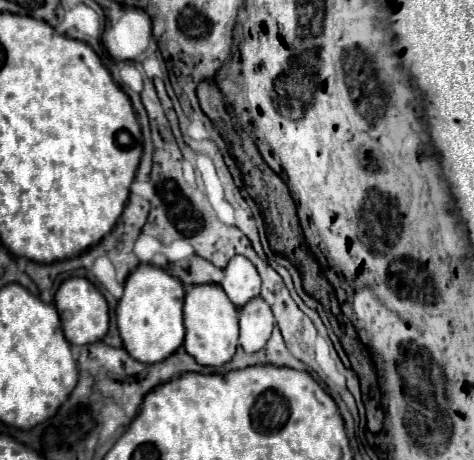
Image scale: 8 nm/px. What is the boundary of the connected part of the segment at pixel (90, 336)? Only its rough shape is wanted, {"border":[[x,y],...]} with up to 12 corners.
{"border":[[86,278],[54,296],[70,344],[106,336],[108,302]]}

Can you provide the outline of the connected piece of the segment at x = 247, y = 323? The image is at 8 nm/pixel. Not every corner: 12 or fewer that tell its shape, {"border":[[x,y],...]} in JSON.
{"border":[[262,298],[240,308],[240,346],[264,348],[274,316]]}

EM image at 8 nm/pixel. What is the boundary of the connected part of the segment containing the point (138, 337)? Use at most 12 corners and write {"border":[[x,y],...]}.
{"border":[[140,264],[116,322],[144,364],[184,344],[184,284]]}

